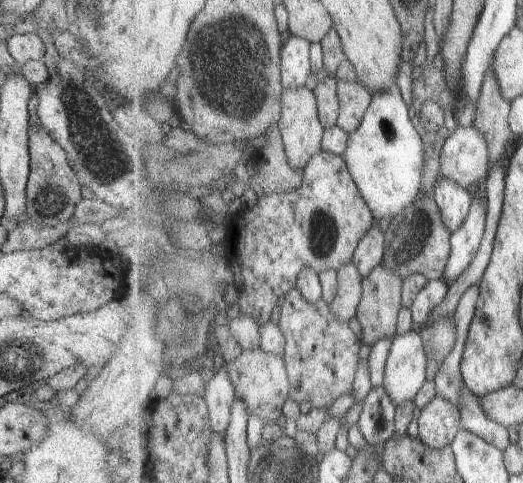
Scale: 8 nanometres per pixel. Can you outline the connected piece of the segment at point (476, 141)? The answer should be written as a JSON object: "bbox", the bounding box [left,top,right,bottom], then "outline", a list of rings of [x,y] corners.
{"bbox":[437,126,491,187],"outline":[[[475,126],[460,127],[447,141],[442,151],[442,168],[437,187],[445,180],[471,187],[491,175],[491,146],[484,133]]]}

